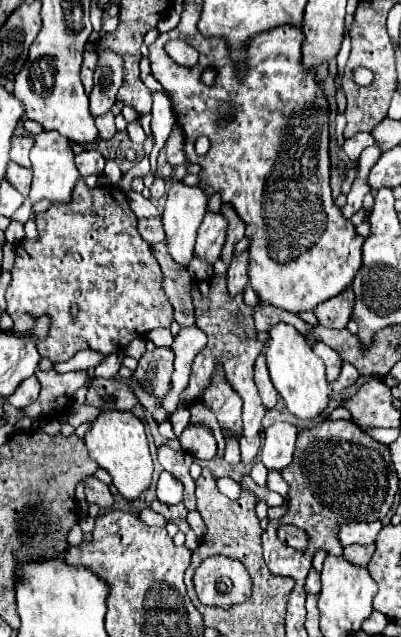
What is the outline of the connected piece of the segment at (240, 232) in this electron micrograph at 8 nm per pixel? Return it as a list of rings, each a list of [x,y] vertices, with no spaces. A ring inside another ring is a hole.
[[[223,205],[223,209],[221,209],[221,215],[227,219],[227,241],[225,241],[225,245],[223,245],[223,251],[221,251],[221,261],[223,263],[231,263],[231,253],[233,253],[233,247],[235,247],[235,243],[239,241],[239,239],[243,239],[243,235],[245,235],[245,225],[243,225],[243,221],[237,217],[237,213],[235,211],[231,211],[231,205]]]

